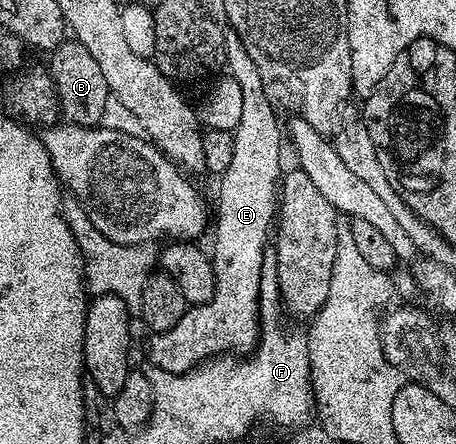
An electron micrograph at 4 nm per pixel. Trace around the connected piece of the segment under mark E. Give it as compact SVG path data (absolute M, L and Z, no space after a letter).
M226 32L223 47L225 48L224 68L228 76L238 81L240 90L243 91L243 112L240 114L236 129L232 131L231 163L227 163L227 171L220 174L221 186L217 189L215 224L212 226L212 229L214 228L213 249L211 248L217 286L215 295L210 301L202 305L189 305L185 314L179 319L179 323L175 323L175 327L150 336L148 364L163 373L187 373L218 355L248 354L258 344L261 268L267 260L265 248L268 245L270 248L271 245L271 234L274 232L275 218L279 213L279 186L283 180L283 168L281 169L283 125L282 122L281 125L277 122L278 110L275 108L275 102L267 95L263 87L263 79L259 75L259 67L255 67L255 59L247 55L247 47L243 47L243 39L239 39L237 33Z

